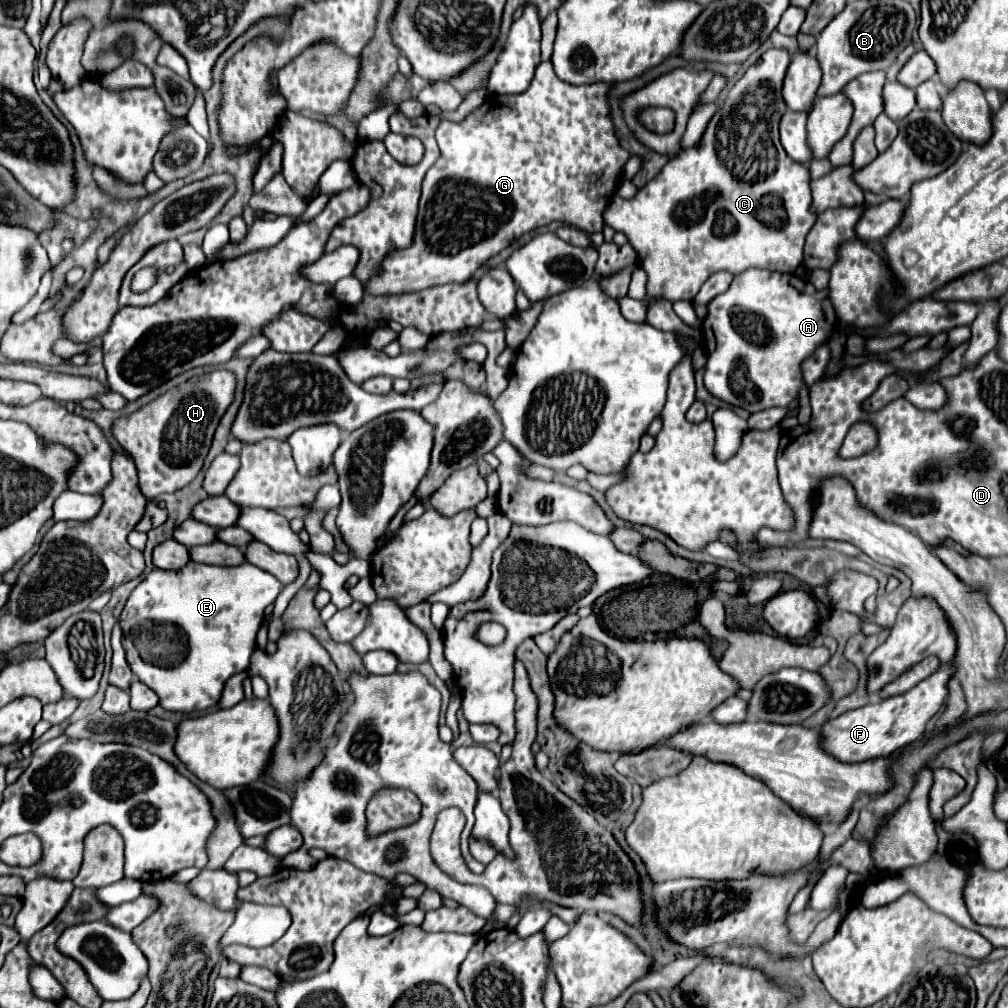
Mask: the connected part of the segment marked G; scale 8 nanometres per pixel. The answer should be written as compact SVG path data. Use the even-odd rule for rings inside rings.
M542 62L526 92L516 96L488 96L464 122L442 120L436 130L442 156L428 170L422 184L416 244L408 252L394 252L392 258L384 260L384 272L368 284L368 290L376 294L388 290L416 292L432 284L464 282L514 240L550 222L576 226L590 234L602 232L602 212L630 158L614 136L606 104L608 88L610 84L566 84L554 74L552 62Z

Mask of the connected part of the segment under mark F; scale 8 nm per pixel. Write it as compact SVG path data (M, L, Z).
M940 664L938 672L916 684L912 690L886 698L886 700L876 700L864 708L852 710L844 716L838 716L836 720L830 720L822 726L824 740L830 740L824 744L828 752L832 752L836 758L844 762L856 762L856 760L870 760L876 756L888 756L896 748L902 748L916 738L920 738L926 730L926 724L932 720L934 714L938 714L948 700L948 682L954 676L952 674L954 666L952 664Z

